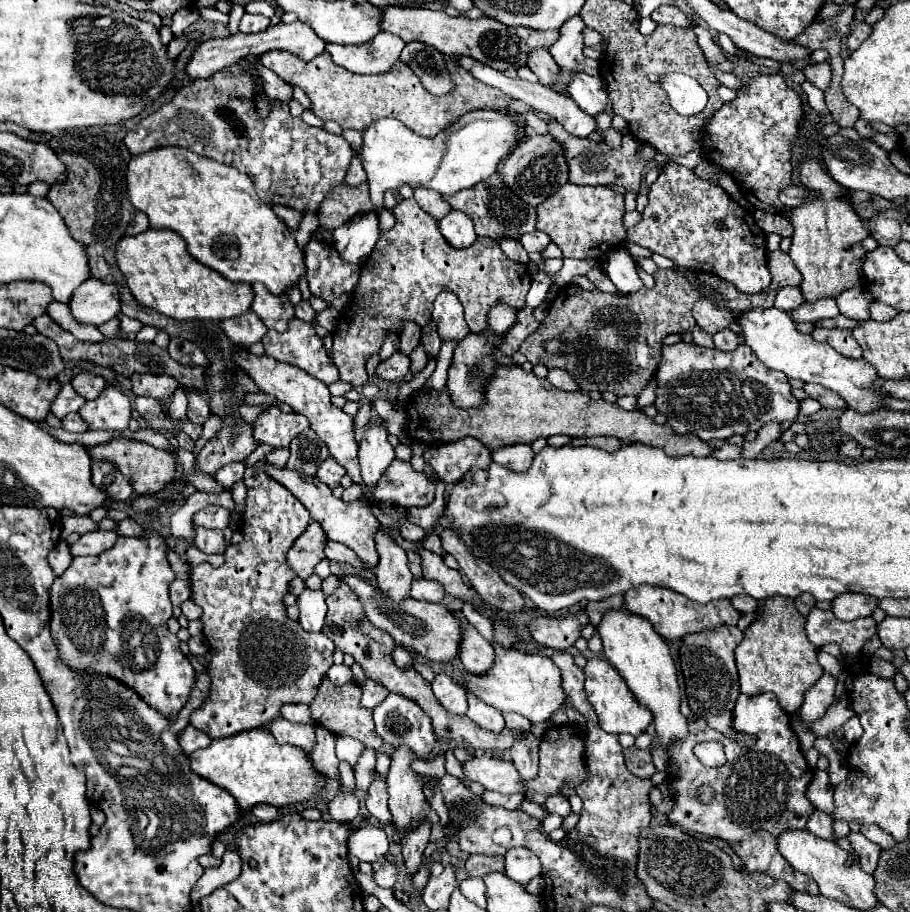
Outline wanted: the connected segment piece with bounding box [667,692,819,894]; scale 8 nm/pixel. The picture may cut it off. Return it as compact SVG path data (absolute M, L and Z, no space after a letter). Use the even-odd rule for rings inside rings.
M739 694L735 704L735 728L757 736L753 748L739 748L733 740L723 738L719 732L711 730L703 718L689 722L689 738L683 744L671 748L671 756L679 764L669 780L671 788L677 790L675 808L667 818L687 832L705 834L711 838L725 840L735 854L743 860L743 872L761 872L775 880L787 882L793 890L819 894L819 886L809 876L791 868L791 864L781 856L777 840L787 830L805 830L809 816L815 812L811 800L807 800L807 786L813 780L813 768L809 768L801 744L789 726L789 716L779 708L775 696ZM719 740L725 746L727 762L719 768L707 768L693 754L693 746L699 742ZM707 784L713 788L713 800L701 802L699 788Z

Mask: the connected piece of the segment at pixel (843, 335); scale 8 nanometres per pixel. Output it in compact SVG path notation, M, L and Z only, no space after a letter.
M815 328L811 334L817 342L825 342L829 344L833 350L837 350L839 354L847 356L847 358L861 358L861 348L855 342L855 338L851 336L851 330L825 330L825 328Z

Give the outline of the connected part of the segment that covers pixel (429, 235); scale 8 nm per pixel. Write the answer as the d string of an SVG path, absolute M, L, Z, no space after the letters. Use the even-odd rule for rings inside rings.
M415 198L399 202L395 208L391 208L391 212L393 212L397 222L389 232L381 234L375 250L367 258L365 266L361 266L361 278L359 278L357 290L353 294L353 304L349 306L345 316L339 320L337 334L333 334L331 360L337 366L341 380L353 384L355 388L367 384L369 376L367 376L367 368L363 368L365 360L371 354L379 352L387 330L399 330L403 320L415 320L419 326L425 326L429 316L431 316L429 312L433 308L433 300L439 292L451 290L451 292L457 294L457 298L461 300L461 304L465 308L465 320L469 324L471 332L477 334L477 332L485 330L485 318L489 316L489 312L495 304L507 304L509 308L519 310L519 308L525 306L525 296L531 288L531 274L527 272L527 266L519 264L519 262L513 264L501 252L496 240L488 237L478 237L469 248L453 248L441 236L439 222L433 216L429 216L427 212L423 212L415 204Z

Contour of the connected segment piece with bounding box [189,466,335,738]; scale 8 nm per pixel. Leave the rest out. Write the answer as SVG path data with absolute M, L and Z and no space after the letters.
M247 466L243 482L247 486L247 506L241 524L243 540L235 546L227 546L227 562L219 568L213 568L209 562L189 566L191 600L203 610L203 634L211 650L211 662L207 670L211 690L203 706L191 714L191 724L207 732L209 738L227 738L251 728L261 728L273 722L285 704L311 704L319 682L333 664L335 650L333 640L329 640L323 632L305 632L299 622L289 620L283 606L287 584L295 576L295 572L291 572L285 562L285 554L307 530L311 522L309 512L261 466Z

